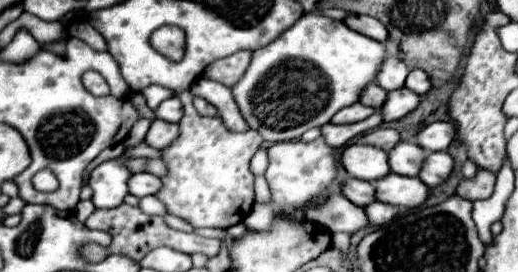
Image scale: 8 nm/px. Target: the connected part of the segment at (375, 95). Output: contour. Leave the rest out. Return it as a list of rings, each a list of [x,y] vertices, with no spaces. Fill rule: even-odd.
[[[369,83],[369,85],[361,91],[361,95],[359,95],[359,103],[369,105],[369,107],[373,107],[373,109],[379,109],[379,107],[383,105],[385,97],[387,97],[387,91],[383,91],[383,89],[381,89],[379,85],[375,85],[375,83]]]

